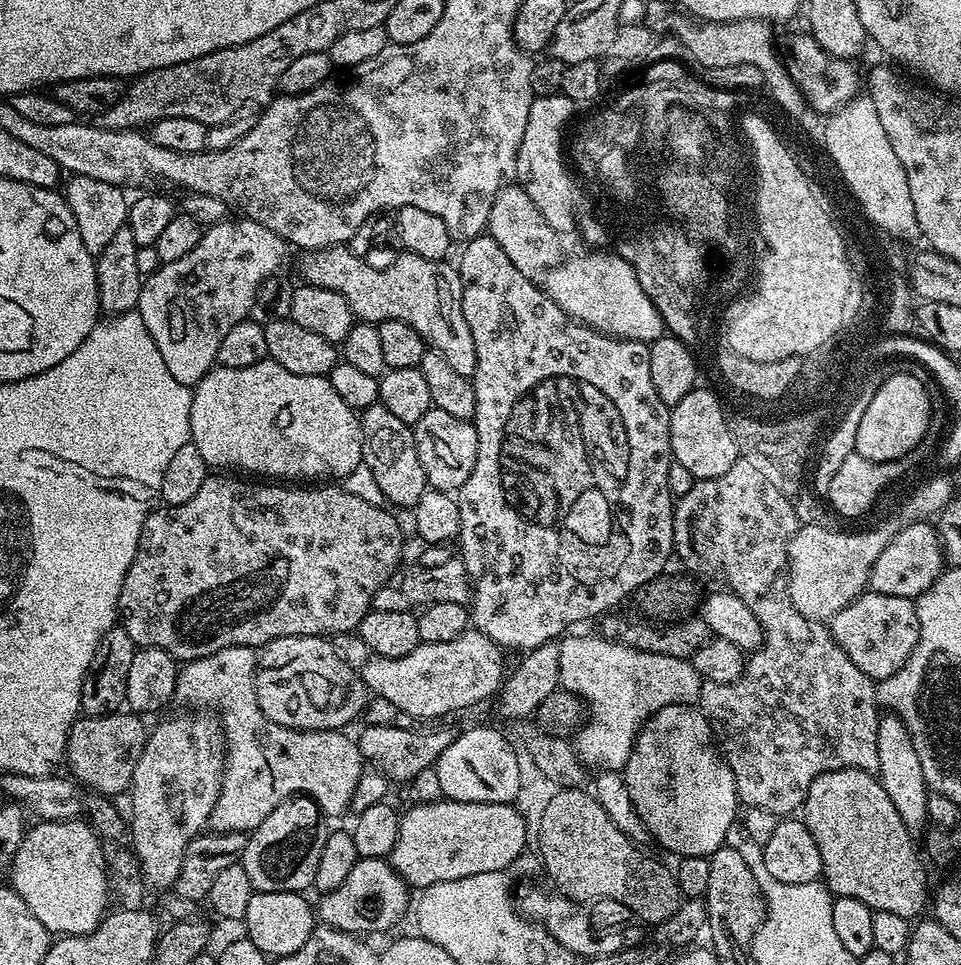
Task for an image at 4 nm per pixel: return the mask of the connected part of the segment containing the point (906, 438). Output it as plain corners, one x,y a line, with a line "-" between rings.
909,376
906,383
916,392
904,392
901,396
878,394
870,398
870,406
866,406
866,414
862,414
862,422
858,422
855,451
862,454
862,458
870,458
874,462
901,460
907,452
918,446
926,434
931,420
931,400
920,378

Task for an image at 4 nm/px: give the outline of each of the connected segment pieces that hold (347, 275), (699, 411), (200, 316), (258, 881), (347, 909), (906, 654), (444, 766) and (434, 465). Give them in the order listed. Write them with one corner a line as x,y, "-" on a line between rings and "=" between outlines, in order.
337,246
334,248
314,248
304,250
300,256
300,280
305,284
322,286
326,290
334,290
350,302
350,310
357,321
370,324
381,324
384,320
397,320
406,322
418,330
418,334
424,339
425,345
431,351
442,354
458,374
471,378
476,365
474,354
474,337
470,335
470,326
466,326
466,318
462,314
462,282
459,271
452,268
444,260
431,260
422,258
413,252
400,254
393,264
385,268
375,268
363,256
356,256
348,246
=
697,386
670,408
670,446
673,461
682,463
696,480
718,478
734,466
738,451
727,429
728,418
720,397
710,387
=
229,218
204,228
204,237
186,254
178,258
178,262
161,264
153,276
144,281
140,292
138,311
146,322
146,330
150,330
150,338
158,342
158,350
162,350
162,358
166,366
170,366
170,374
178,378
178,382
195,386
216,364
218,346
222,346
222,338
230,326
238,326
238,322
249,319
253,315
252,307
258,304
260,285
268,276
277,275
290,253
288,241
283,240
274,230
266,230
258,222
247,218
=
291,796
250,833
242,863
253,890
303,893
304,888
312,888
314,870
318,870
318,858
322,855
326,835
320,820
322,813
315,800
308,796
=
361,858
350,870
350,875
338,890
330,890
319,897
318,916
329,928
343,932
365,934
364,932
388,932
404,915
409,915
410,888
387,859
=
871,590
865,591
850,606
838,610
830,621
832,636
850,654
850,662
858,666
873,682
890,678
910,658
920,640
920,623
912,600
=
499,727
468,728
461,731
442,750
436,759
434,769
438,776
438,783
444,794
460,794
456,792
489,792
492,798
501,801
515,801
518,794
518,760
511,746
504,743
504,736
=
433,408
414,426
416,445
418,446
418,462
422,462
422,470
428,479
428,486
440,492
455,493
470,478
470,470
474,470
474,458
478,458
478,434
475,423
471,420
454,418
446,414
446,410

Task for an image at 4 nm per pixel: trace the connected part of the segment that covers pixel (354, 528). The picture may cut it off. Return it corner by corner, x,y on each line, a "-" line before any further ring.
209,474
202,482
202,487
198,489
198,494
194,494
194,498
190,498
190,502
156,506
148,513
146,522
142,526
138,550
134,554
134,562
126,570
126,578
122,582
122,590
120,591
118,616
122,621
122,626
126,630
126,634
130,634
130,638
134,638
137,648
166,650
166,654
170,654
178,662
187,662
189,660
200,660
203,656
209,656
218,650
226,650
230,646
246,646
247,648
259,649
261,646
269,644
272,640
277,640
283,636
323,636
325,638
335,638
341,634
355,633
359,629
362,618
371,609
372,599
376,591
384,587
385,584
389,583
397,575
396,567
399,566
400,555
404,552
404,532
400,529
399,522
387,512
389,509
379,504
362,502
362,498
354,498
354,494
350,494
342,486
285,486
280,482
256,482
260,484
247,484
246,481
235,480
232,476
235,475

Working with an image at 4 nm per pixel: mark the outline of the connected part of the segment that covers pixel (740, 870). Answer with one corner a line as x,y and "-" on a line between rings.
727,846
712,853
708,857
708,865
710,866
710,882
706,885
702,899
708,905
709,921
713,925
715,923
720,924
721,930
738,947
747,949
751,945
756,930
762,926
764,921
764,895
758,886
758,878
754,878
754,874
750,871
750,866
746,866
746,861
742,858
742,854
738,854
738,850

